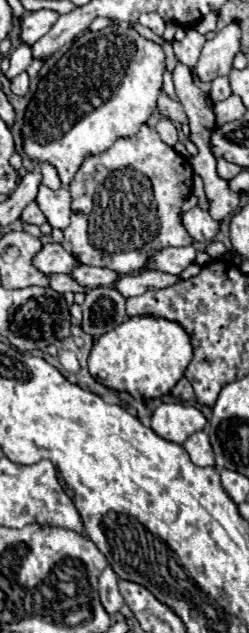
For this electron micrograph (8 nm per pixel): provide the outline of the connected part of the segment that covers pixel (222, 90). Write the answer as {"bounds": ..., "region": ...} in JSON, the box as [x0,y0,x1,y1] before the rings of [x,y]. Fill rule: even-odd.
{"bounds":[210,76,232,102],"region":[[[226,76],[212,80],[212,88],[210,88],[210,98],[212,98],[212,102],[226,100],[230,94],[232,94],[232,90],[230,90],[230,82],[228,82]]]}

